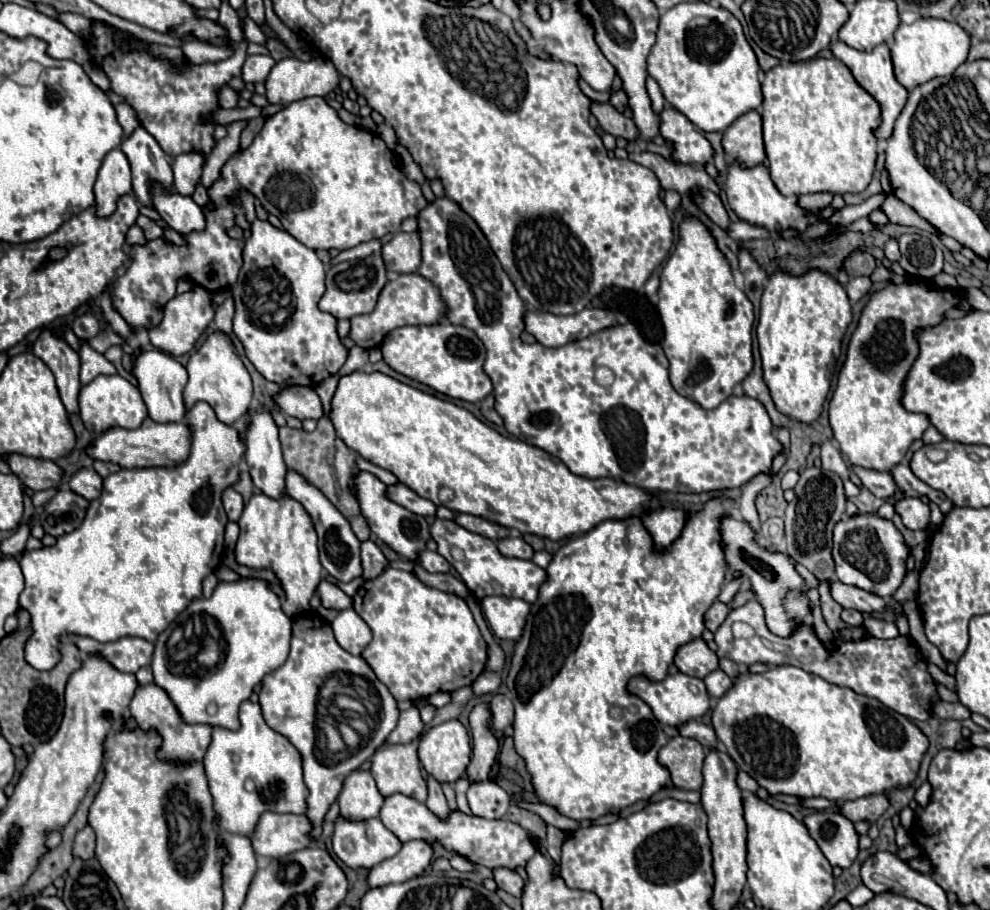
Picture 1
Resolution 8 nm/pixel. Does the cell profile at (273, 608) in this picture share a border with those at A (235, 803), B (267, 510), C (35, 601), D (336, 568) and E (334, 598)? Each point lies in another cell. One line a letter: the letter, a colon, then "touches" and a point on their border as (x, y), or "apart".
A: touches (238, 719)
B: touches (284, 611)
C: touches (178, 616)
D: apart
E: apart

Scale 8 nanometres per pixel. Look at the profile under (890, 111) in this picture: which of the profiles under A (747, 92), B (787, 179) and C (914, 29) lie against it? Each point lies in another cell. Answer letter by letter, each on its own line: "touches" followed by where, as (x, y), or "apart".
A: apart
B: touches (866, 91)
C: touches (894, 72)

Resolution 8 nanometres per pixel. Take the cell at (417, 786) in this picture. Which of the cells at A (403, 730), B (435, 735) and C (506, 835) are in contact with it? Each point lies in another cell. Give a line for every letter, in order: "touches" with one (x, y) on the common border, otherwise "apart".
A: touches (401, 743)
B: touches (417, 753)
C: touches (406, 795)

